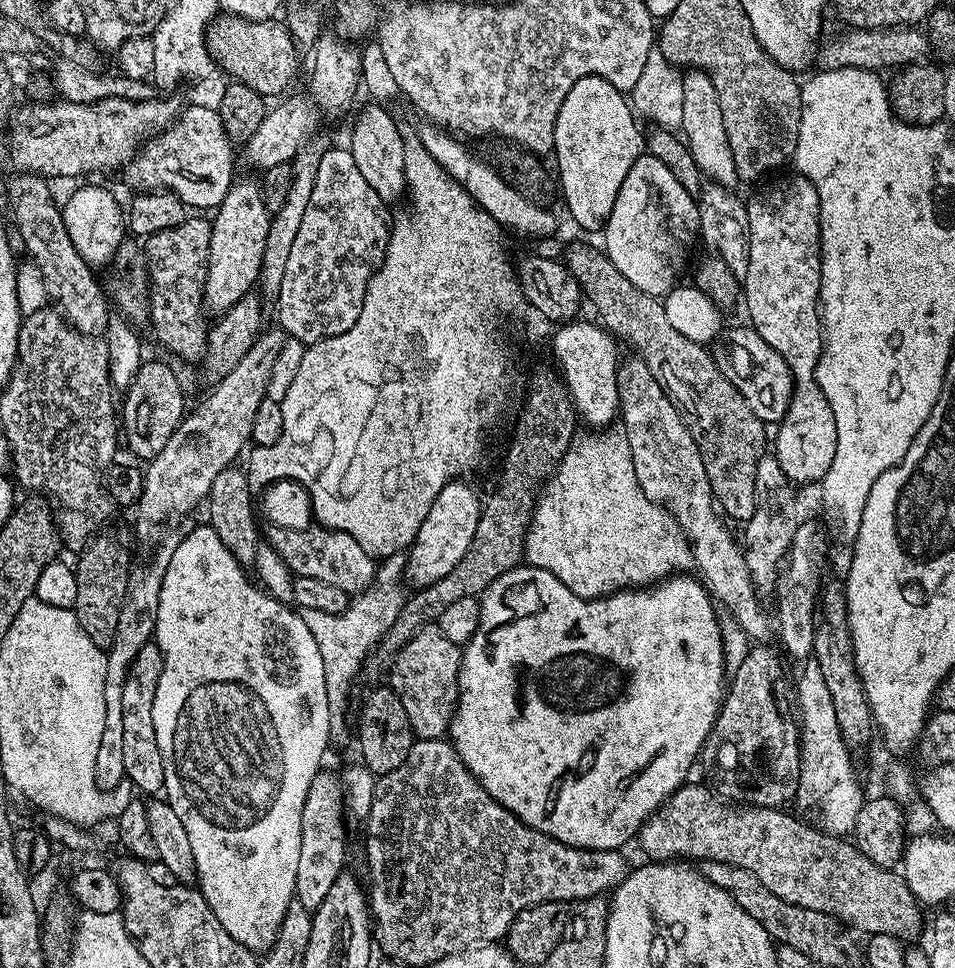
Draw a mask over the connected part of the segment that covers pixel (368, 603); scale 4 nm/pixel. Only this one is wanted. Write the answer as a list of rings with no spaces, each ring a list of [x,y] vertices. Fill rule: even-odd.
[[[395,552],[383,557],[376,567],[375,578],[364,592],[357,593],[350,601],[346,610],[340,614],[330,614],[322,610],[305,608],[301,611],[303,621],[314,635],[318,650],[323,658],[323,673],[326,683],[326,698],[330,713],[329,741],[342,744],[348,738],[346,726],[346,710],[348,694],[354,678],[357,676],[362,662],[367,661],[371,652],[383,640],[390,626],[397,621],[400,609],[404,607],[406,591],[399,585],[403,581],[407,569],[407,555]]]

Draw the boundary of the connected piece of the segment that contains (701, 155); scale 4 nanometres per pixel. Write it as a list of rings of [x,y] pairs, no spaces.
[[[699,68],[687,69],[681,75],[682,82],[682,126],[679,131],[682,133],[682,139],[687,144],[694,162],[698,162],[701,173],[711,183],[721,184],[726,189],[735,189],[738,184],[736,167],[734,166],[734,154],[730,154],[730,142],[726,138],[726,122],[722,122],[722,106],[718,106],[718,90],[714,90],[714,82],[703,70]]]

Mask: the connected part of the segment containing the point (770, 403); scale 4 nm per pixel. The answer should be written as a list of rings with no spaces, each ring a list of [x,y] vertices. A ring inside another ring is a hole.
[[[744,326],[729,330],[728,349],[718,356],[718,363],[726,379],[740,391],[742,398],[746,398],[746,406],[758,414],[763,424],[779,425],[790,406],[794,383],[790,366],[786,366],[786,358],[782,358],[782,354],[778,354],[778,350],[774,350],[762,334],[750,326]]]

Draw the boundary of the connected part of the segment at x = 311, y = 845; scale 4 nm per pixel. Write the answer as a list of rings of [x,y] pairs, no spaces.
[[[317,771],[311,777],[306,794],[306,802],[302,806],[302,850],[298,854],[298,870],[296,871],[296,895],[295,903],[303,908],[314,910],[322,906],[326,898],[326,893],[330,891],[330,886],[340,877],[344,864],[344,816],[346,808],[342,803],[342,780],[339,775],[332,772]]]

